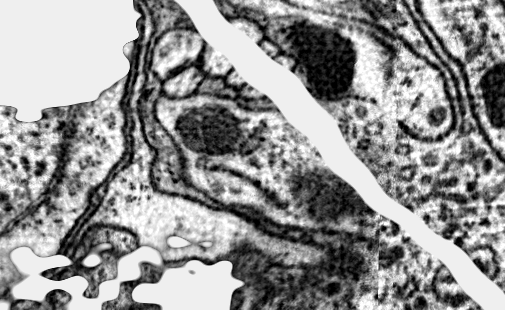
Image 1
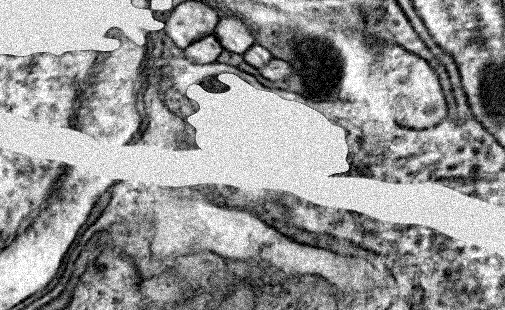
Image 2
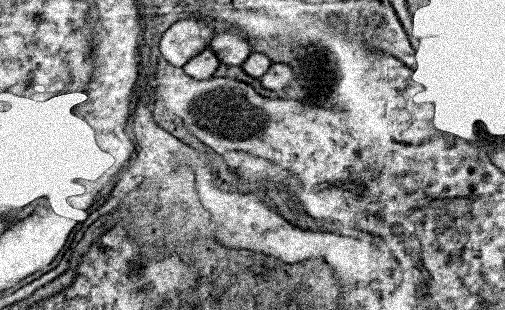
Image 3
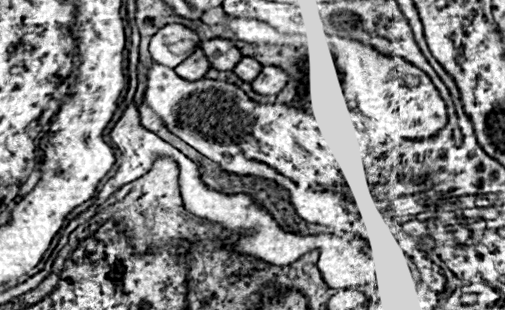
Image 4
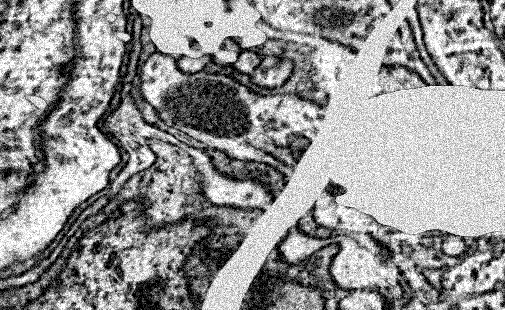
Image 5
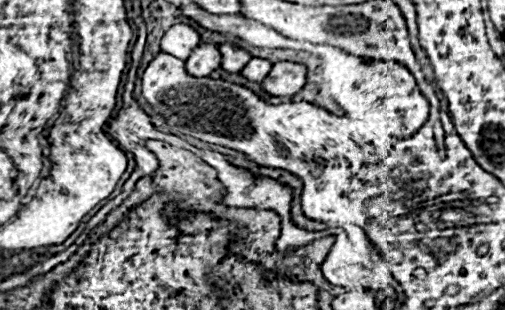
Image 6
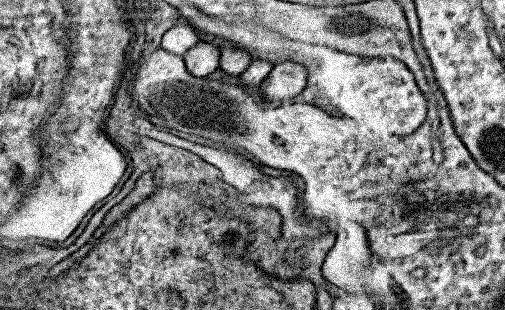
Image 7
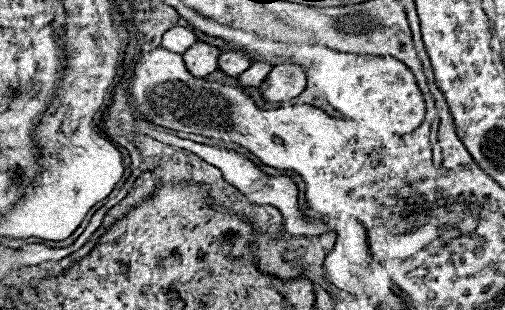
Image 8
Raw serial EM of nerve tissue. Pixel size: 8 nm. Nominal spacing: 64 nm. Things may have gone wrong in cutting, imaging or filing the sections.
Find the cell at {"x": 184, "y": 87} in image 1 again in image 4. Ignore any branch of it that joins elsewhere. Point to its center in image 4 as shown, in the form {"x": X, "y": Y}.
{"x": 194, "y": 69}

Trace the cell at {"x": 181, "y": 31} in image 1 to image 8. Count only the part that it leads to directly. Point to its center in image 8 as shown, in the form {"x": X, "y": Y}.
{"x": 178, "y": 39}

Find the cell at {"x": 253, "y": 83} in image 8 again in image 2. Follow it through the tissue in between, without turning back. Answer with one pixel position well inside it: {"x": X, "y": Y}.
{"x": 258, "y": 57}

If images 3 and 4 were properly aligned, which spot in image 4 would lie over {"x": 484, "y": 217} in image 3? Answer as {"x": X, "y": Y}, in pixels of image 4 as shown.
{"x": 494, "y": 214}

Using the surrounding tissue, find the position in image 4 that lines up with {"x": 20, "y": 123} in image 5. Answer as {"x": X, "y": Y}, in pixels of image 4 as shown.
{"x": 17, "y": 133}

